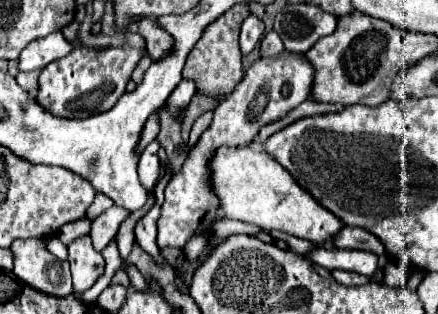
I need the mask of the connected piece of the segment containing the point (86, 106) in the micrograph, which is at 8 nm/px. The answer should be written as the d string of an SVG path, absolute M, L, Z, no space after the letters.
M129 34L129 40L131 42L127 48L83 48L81 40L75 38L71 42L73 50L67 56L53 60L41 70L39 94L35 98L37 104L49 110L53 116L63 118L87 118L111 110L125 92L131 72L139 62L141 48L145 48L145 42L139 34Z

